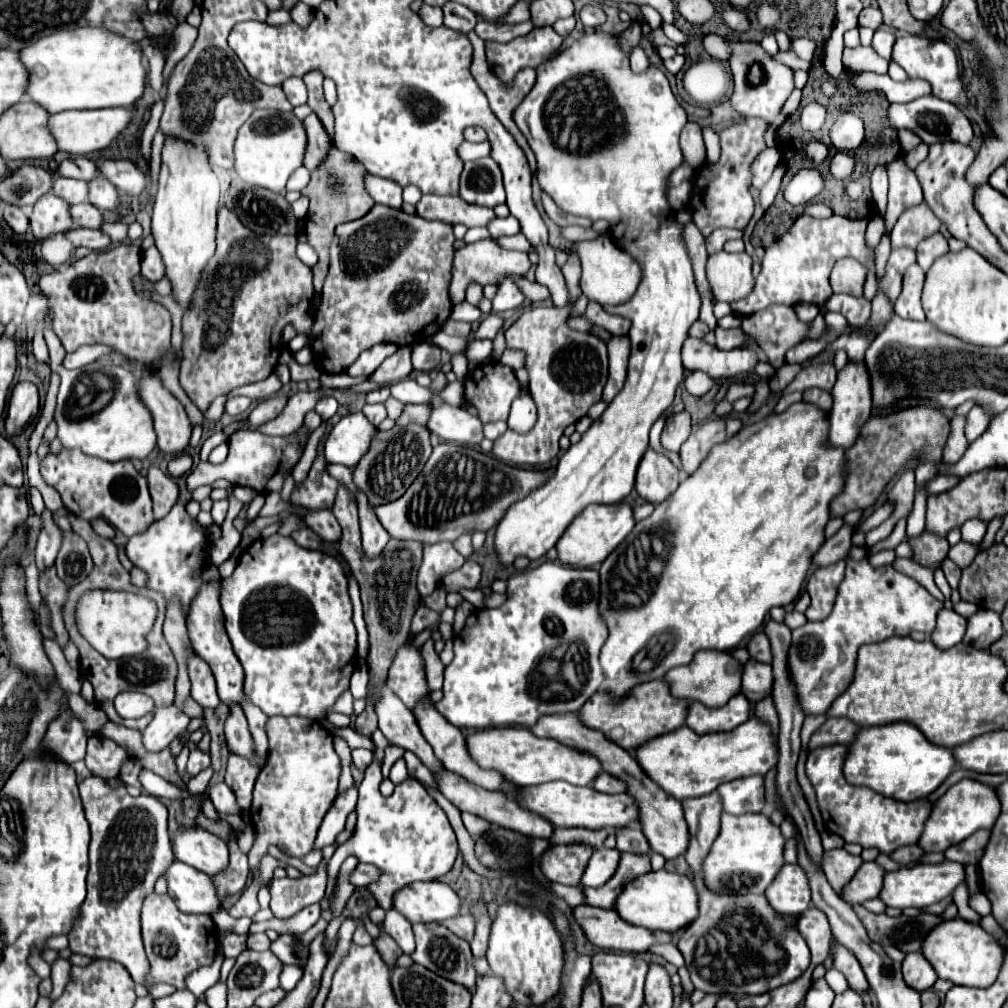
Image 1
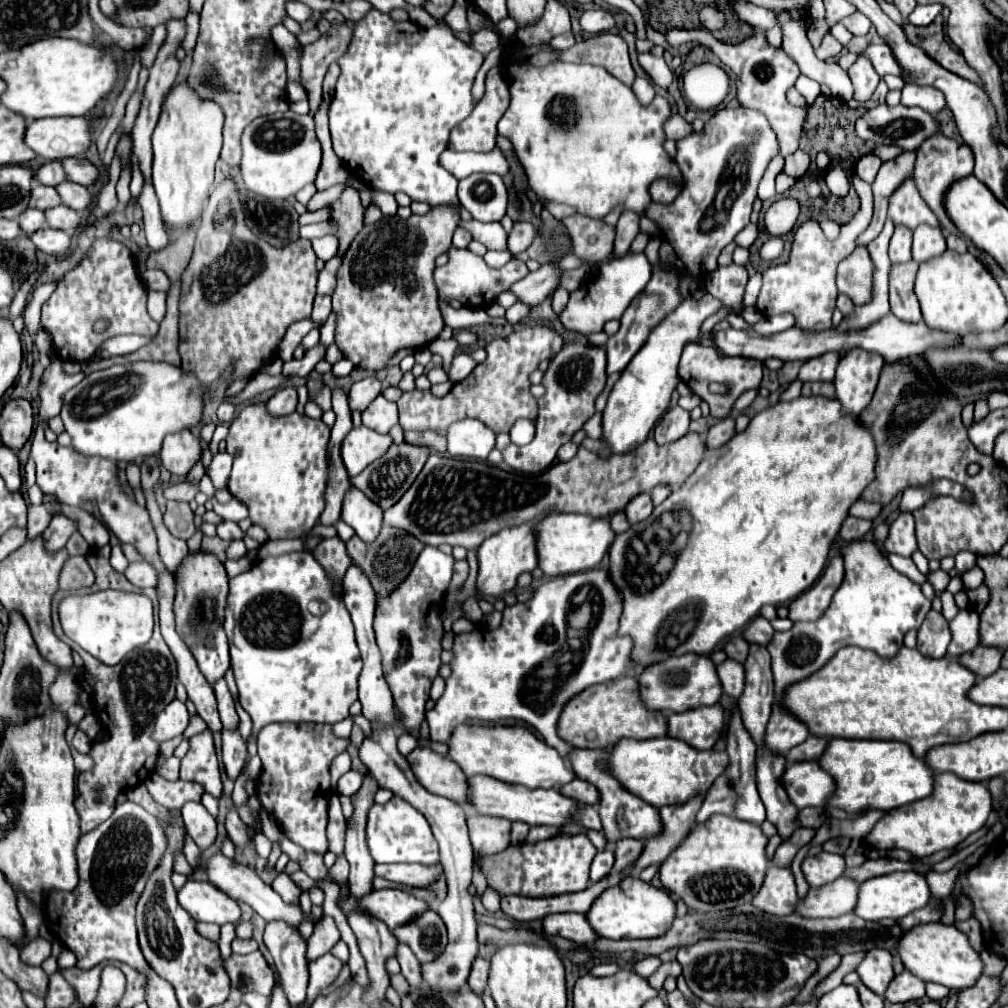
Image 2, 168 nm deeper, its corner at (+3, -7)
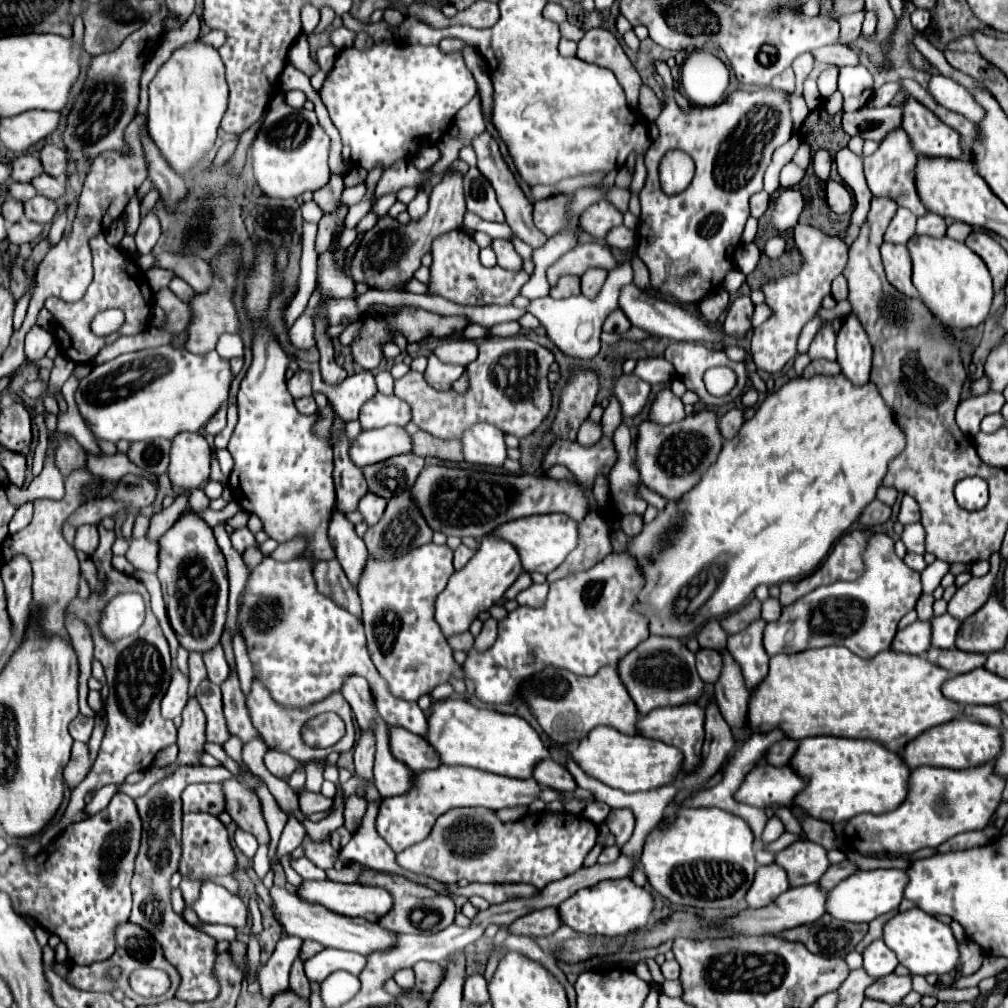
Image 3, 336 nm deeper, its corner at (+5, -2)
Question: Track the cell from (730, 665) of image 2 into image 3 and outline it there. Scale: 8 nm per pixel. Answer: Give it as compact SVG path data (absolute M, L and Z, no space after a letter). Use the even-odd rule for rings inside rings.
M700 648L696 652L696 668L700 672L700 678L708 684L714 684L722 670L722 656L718 652L712 652L708 648Z

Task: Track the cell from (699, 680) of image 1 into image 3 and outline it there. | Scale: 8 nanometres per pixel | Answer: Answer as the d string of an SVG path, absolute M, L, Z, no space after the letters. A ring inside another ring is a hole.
M650 636L640 642L632 652L628 652L628 656L624 656L624 660L620 660L616 670L640 716L646 716L654 708L696 702L704 690L704 682L696 672L694 654L684 646L684 642L668 636Z

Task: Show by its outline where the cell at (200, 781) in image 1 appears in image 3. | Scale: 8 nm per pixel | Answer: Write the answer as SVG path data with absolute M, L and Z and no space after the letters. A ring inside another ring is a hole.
M190 812L184 814L182 830L182 856L180 856L180 876L188 880L198 880L200 884L218 876L232 876L236 870L236 856L230 846L226 826L212 814Z

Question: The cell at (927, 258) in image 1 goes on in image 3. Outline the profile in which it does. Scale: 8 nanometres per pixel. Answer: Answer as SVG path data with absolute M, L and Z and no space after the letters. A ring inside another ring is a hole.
M926 212L918 218L916 234L928 234L934 238L942 238L946 234L946 220L942 216L936 216L932 212Z

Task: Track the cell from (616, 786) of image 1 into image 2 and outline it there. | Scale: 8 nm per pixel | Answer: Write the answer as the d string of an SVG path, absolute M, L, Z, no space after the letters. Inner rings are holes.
M574 779L570 785L564 785L560 791L566 793L568 797L574 797L580 803L586 803L586 805L598 807L598 803L600 803L598 789L586 781L582 781L582 779Z

